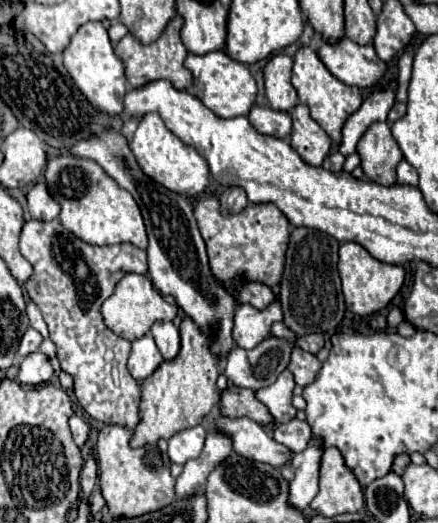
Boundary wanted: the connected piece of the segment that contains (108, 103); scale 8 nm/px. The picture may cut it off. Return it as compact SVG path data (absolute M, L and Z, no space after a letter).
M99 21L85 23L75 37L71 39L69 47L63 53L63 63L67 73L71 75L73 83L79 87L79 91L85 95L85 99L105 115L121 115L123 113L123 97L127 93L127 79L125 79L125 67L123 61L113 53L107 29Z

